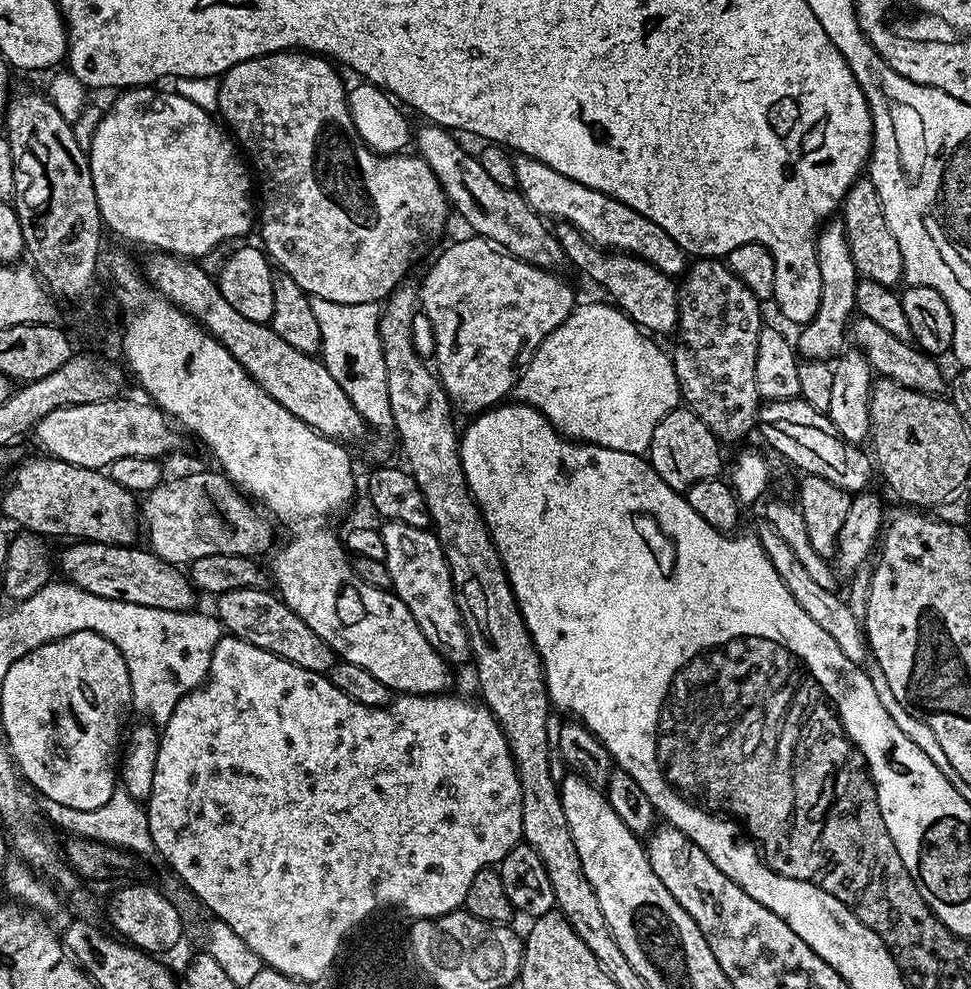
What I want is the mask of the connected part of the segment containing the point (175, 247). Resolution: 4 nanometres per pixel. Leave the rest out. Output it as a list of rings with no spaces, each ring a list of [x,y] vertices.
[[[141,86],[121,91],[112,104],[112,112],[106,113],[92,132],[88,165],[94,178],[100,219],[107,231],[109,228],[132,244],[145,244],[148,250],[171,252],[174,256],[201,258],[211,248],[236,240],[251,228],[253,231],[254,176],[238,151],[237,141],[227,131],[220,132],[215,115],[212,117],[188,96],[158,89]]]

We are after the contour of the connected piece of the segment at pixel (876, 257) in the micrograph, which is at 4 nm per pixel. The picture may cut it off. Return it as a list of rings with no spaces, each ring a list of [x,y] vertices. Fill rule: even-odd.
[[[861,178],[852,183],[844,196],[842,219],[857,273],[865,280],[882,282],[889,286],[899,285],[904,280],[902,250],[898,250],[898,238],[890,234],[890,226],[886,226],[882,198],[878,198],[878,190],[871,178]]]

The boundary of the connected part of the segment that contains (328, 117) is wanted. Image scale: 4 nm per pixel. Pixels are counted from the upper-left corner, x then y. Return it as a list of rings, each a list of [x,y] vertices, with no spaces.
[[[289,50],[287,52],[272,52],[269,56],[259,56],[258,58],[250,58],[246,62],[241,64],[235,64],[235,66],[223,76],[219,77],[218,84],[220,84],[220,93],[216,96],[216,104],[220,107],[219,115],[224,115],[223,123],[230,129],[231,135],[238,141],[239,147],[242,149],[243,155],[250,161],[251,167],[254,169],[255,179],[258,181],[258,232],[260,228],[260,236],[262,241],[262,247],[270,257],[271,263],[275,265],[279,271],[289,275],[301,287],[304,293],[307,293],[309,297],[317,296],[318,298],[326,298],[326,302],[342,302],[343,304],[357,304],[358,302],[370,302],[371,304],[377,302],[383,302],[387,300],[390,293],[395,288],[401,287],[402,281],[400,280],[404,276],[404,271],[412,264],[412,259],[416,256],[416,251],[419,250],[420,244],[424,244],[427,240],[432,240],[435,236],[440,236],[444,232],[444,227],[448,224],[448,212],[450,216],[450,205],[448,203],[448,195],[444,193],[444,187],[438,182],[438,178],[434,174],[434,170],[430,170],[430,166],[421,160],[419,155],[411,154],[391,154],[388,156],[382,155],[381,152],[374,151],[373,148],[368,148],[360,140],[360,135],[356,133],[356,127],[354,122],[350,118],[350,110],[348,109],[348,93],[346,91],[346,84],[340,81],[340,76],[335,72],[337,69],[334,67],[333,61],[319,55],[309,54],[303,50]]]

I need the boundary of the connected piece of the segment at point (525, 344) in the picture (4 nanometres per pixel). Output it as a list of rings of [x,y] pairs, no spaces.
[[[475,234],[469,237],[469,240],[450,245],[433,262],[424,281],[418,284],[418,304],[432,323],[432,340],[436,343],[434,371],[440,377],[448,399],[459,411],[461,408],[467,414],[479,414],[499,405],[507,397],[504,395],[515,389],[538,346],[555,328],[566,322],[578,303],[578,297],[555,271],[527,264],[505,252],[493,240]]]

